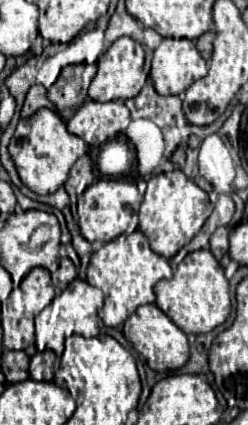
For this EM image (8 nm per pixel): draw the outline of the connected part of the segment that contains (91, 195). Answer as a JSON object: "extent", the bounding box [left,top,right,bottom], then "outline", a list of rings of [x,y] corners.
{"extent":[77,178,143,242],"outline":[[[101,178],[99,182],[91,184],[77,202],[77,220],[78,227],[81,228],[81,234],[89,240],[101,240],[101,242],[111,242],[121,234],[131,234],[139,226],[139,206],[143,202],[143,196],[137,190],[137,184],[133,181],[121,178]]]}

